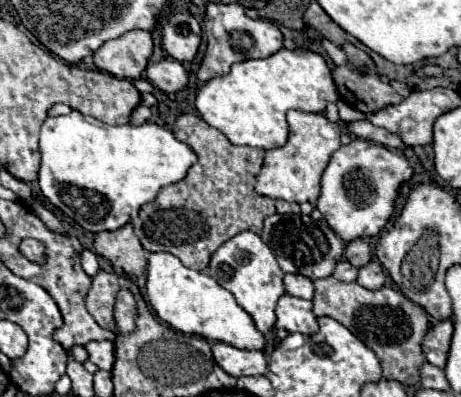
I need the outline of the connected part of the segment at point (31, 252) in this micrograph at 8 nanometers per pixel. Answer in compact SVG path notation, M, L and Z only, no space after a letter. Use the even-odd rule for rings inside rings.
M24 238L20 242L20 254L24 254L28 260L32 260L36 264L42 264L46 260L44 244L40 240L34 240L34 238Z

